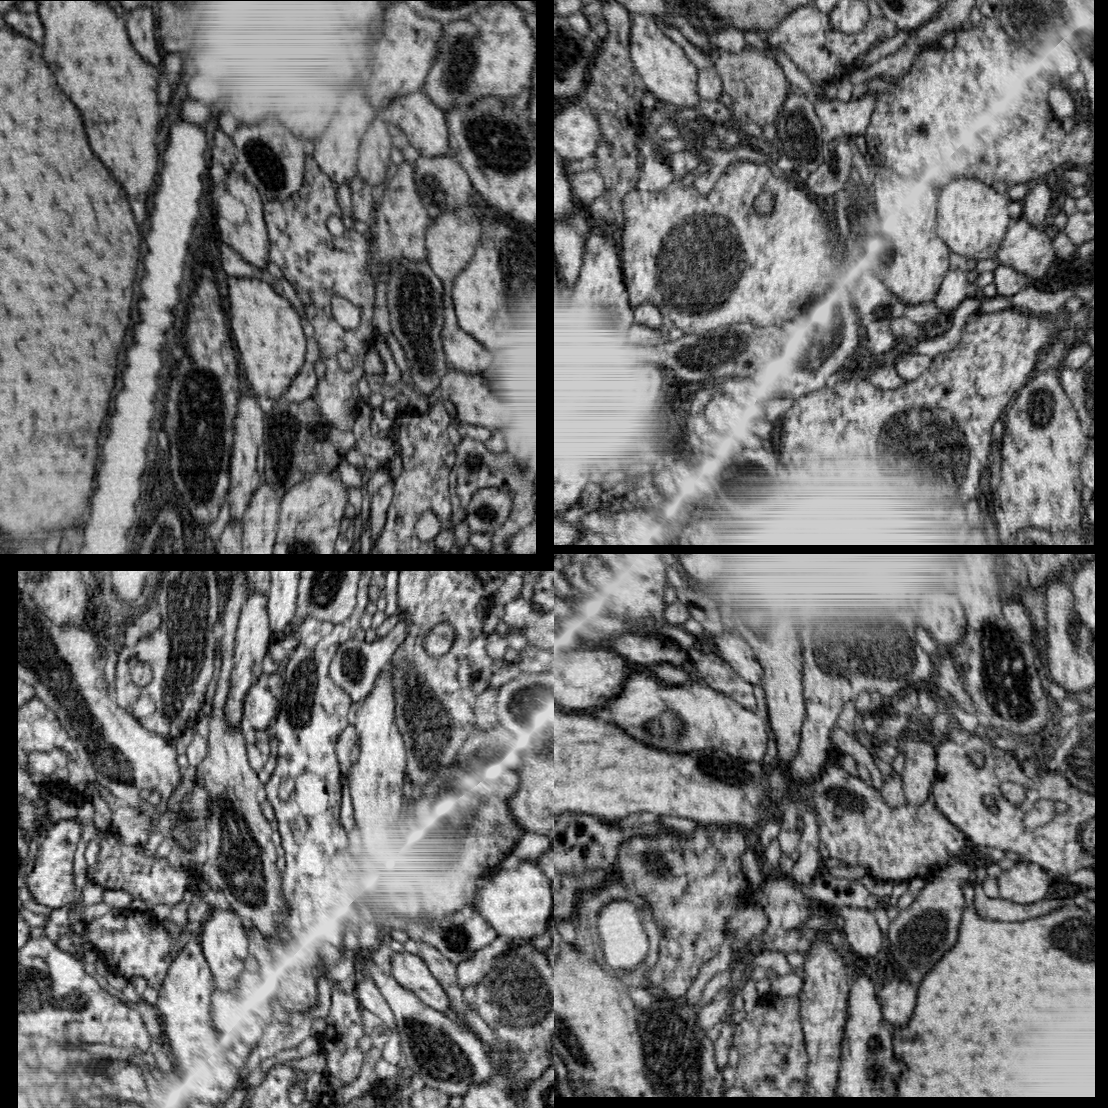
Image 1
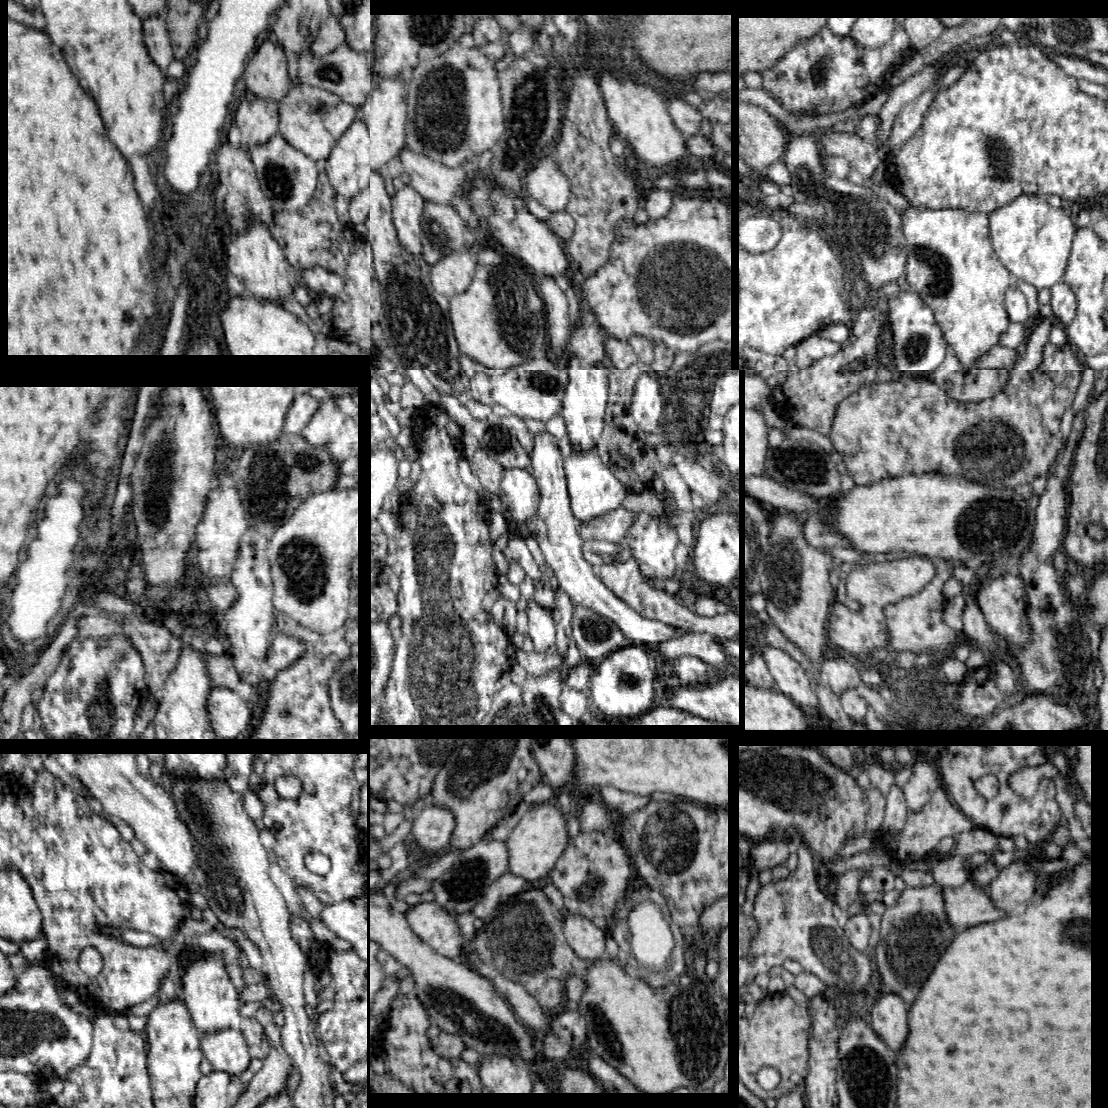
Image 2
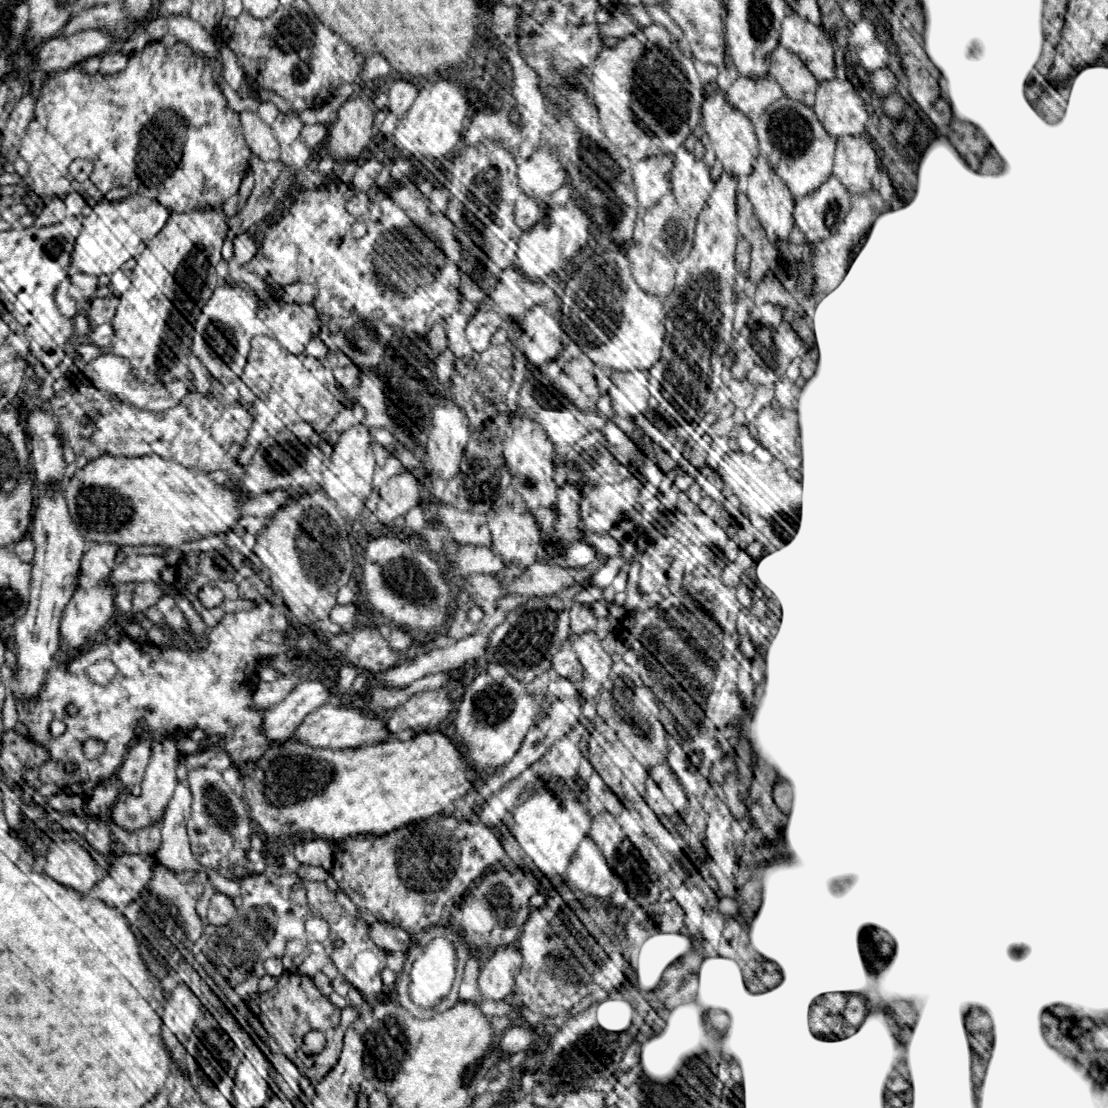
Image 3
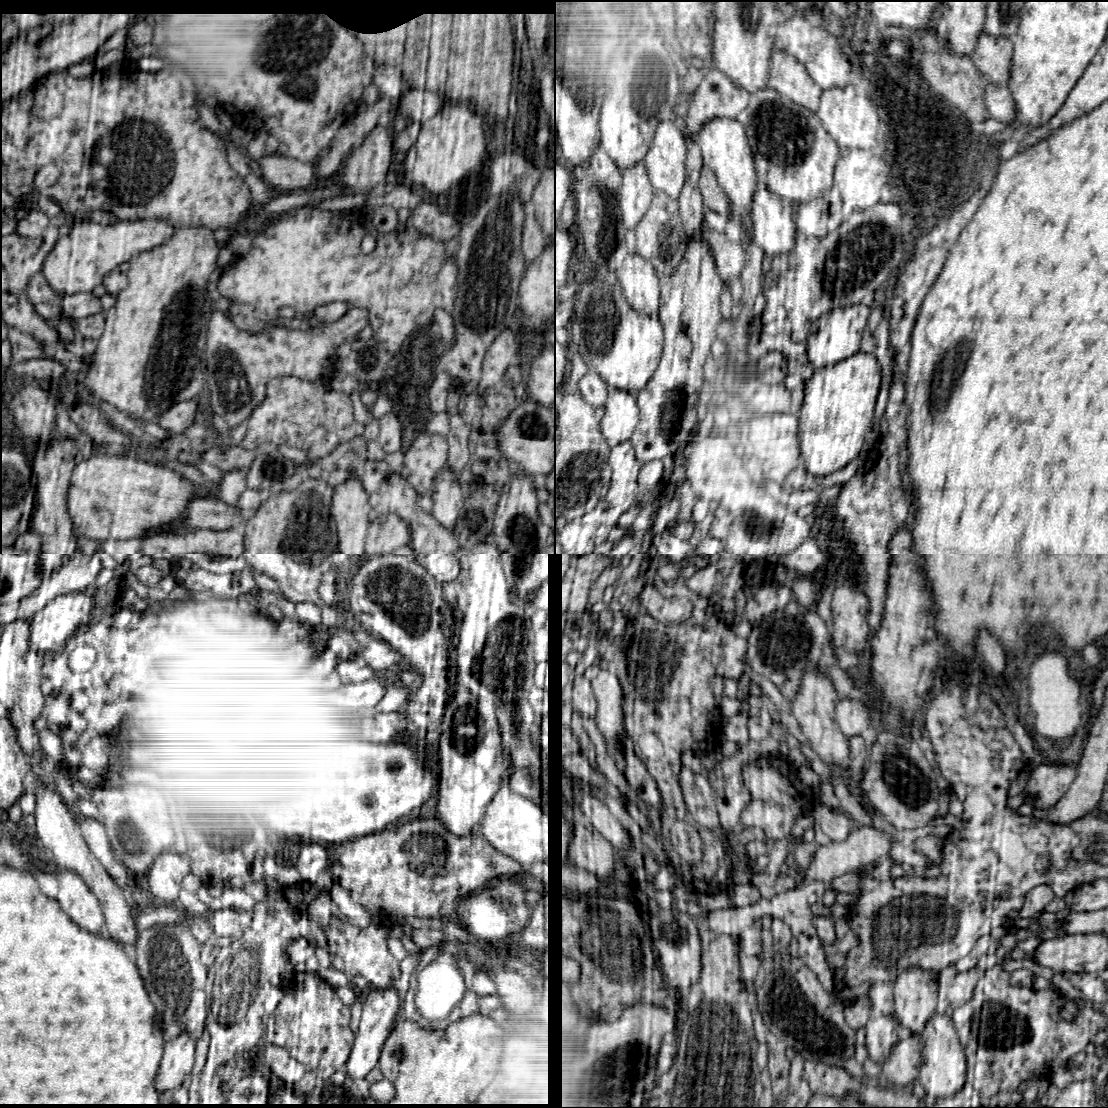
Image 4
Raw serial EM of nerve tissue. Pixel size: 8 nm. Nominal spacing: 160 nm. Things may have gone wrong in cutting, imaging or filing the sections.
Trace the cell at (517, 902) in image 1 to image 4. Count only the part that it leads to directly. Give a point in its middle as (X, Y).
(518, 827)

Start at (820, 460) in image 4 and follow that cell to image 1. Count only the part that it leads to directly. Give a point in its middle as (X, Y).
(268, 333)

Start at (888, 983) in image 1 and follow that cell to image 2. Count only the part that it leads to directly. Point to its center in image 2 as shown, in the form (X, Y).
(889, 1021)

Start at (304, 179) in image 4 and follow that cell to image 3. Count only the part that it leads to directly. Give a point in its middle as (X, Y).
(261, 139)

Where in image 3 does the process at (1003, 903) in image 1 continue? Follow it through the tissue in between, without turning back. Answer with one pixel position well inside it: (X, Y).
(131, 872)

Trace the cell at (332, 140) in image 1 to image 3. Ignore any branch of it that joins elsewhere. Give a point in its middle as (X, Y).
(774, 203)

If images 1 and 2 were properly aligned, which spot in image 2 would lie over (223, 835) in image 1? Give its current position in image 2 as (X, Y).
(199, 843)

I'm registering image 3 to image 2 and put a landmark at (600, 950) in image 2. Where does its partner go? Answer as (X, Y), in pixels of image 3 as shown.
(493, 964)

